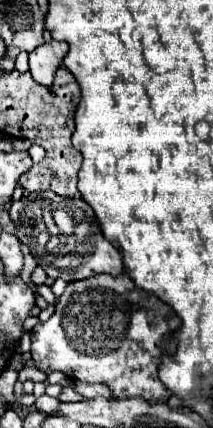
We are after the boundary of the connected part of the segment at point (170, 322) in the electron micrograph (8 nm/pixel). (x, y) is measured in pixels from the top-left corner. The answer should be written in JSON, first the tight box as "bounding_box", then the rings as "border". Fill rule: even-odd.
{"bounding_box":[30,274,180,404],"border":[[[94,274],[70,282],[50,320],[30,330],[30,354],[36,368],[46,374],[60,370],[74,380],[106,384],[118,398],[140,396],[150,404],[158,404],[172,396],[158,378],[162,338],[178,326],[180,320],[170,306],[142,294],[130,276]]]}

